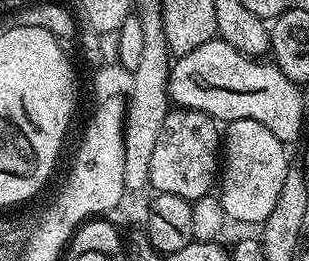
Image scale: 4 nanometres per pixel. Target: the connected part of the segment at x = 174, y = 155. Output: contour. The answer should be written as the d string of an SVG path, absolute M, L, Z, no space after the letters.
M168 110L163 122L163 132L157 141L157 149L153 149L153 161L149 163L150 190L160 195L173 193L188 201L212 194L221 175L221 131L215 127L218 127L216 120L200 111Z

